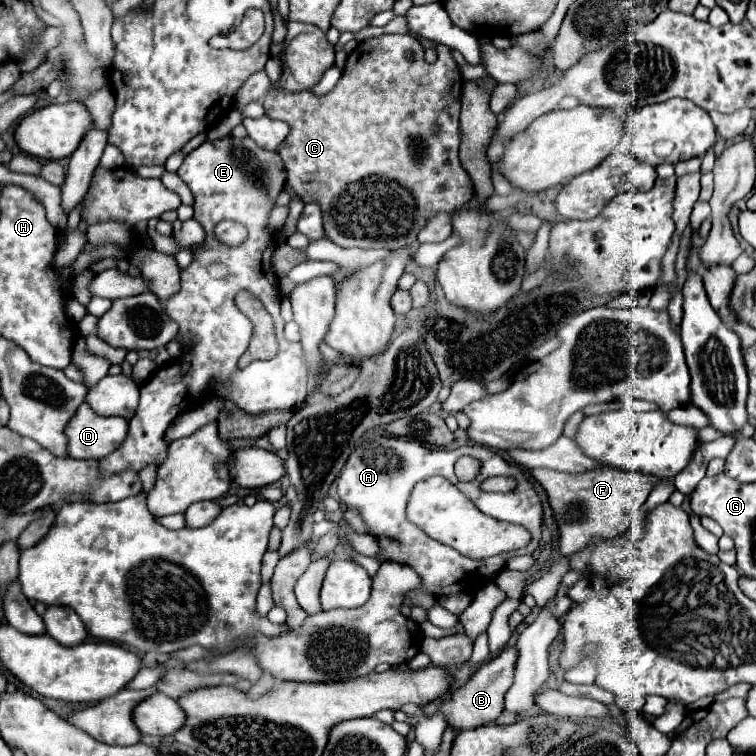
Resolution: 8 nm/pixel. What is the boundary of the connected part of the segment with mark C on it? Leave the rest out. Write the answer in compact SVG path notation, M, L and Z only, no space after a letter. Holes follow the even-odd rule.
M388 34L388 36L378 36L372 40L366 40L362 44L358 44L358 48L348 56L346 62L346 70L342 74L342 78L338 80L336 88L324 96L314 96L310 90L302 90L302 92L286 92L278 86L272 86L264 98L264 110L266 116L274 118L274 120L282 120L290 126L290 134L286 136L286 140L280 144L278 154L282 156L286 174L288 174L288 186L304 200L304 202L316 202L322 210L322 218L324 218L324 232L326 238L330 238L334 244L342 246L342 248L386 248L386 250L400 250L408 244L416 242L418 232L440 212L446 214L454 214L454 210L460 210L462 206L466 206L472 196L474 196L474 188L472 188L472 180L466 174L466 170L460 166L458 162L458 144L460 144L460 134L458 134L458 116L460 116L460 70L454 62L454 58L450 56L450 48L448 46L438 46L436 48L438 58L436 62L426 62L424 60L424 50L422 46L410 38L410 36L398 36L398 34ZM434 124L440 126L440 134L436 134Z

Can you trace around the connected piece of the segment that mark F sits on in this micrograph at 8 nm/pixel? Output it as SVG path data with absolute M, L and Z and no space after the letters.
M536 468L532 470L532 476L548 492L560 530L560 552L564 556L582 550L596 538L614 538L624 534L630 524L638 520L656 480L654 476L638 476L638 472L622 472L620 468L596 468L584 474Z

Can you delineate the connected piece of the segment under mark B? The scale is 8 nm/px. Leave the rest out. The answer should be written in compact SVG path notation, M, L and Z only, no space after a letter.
M506 646L496 658L482 664L464 684L464 688L456 690L456 694L446 704L442 704L440 710L444 712L444 716L448 716L448 724L458 730L468 730L468 728L478 728L486 722L494 722L504 710L504 694L514 684L516 660L518 660L516 646Z

